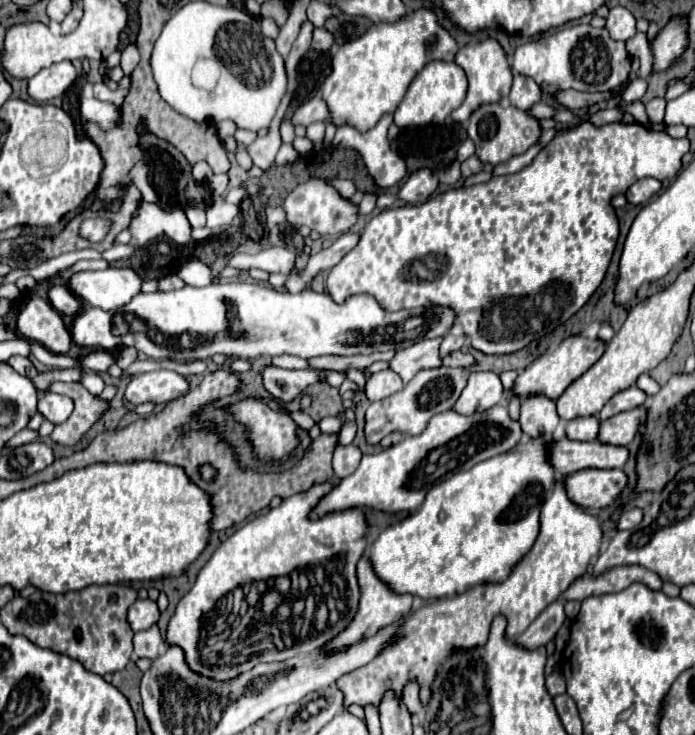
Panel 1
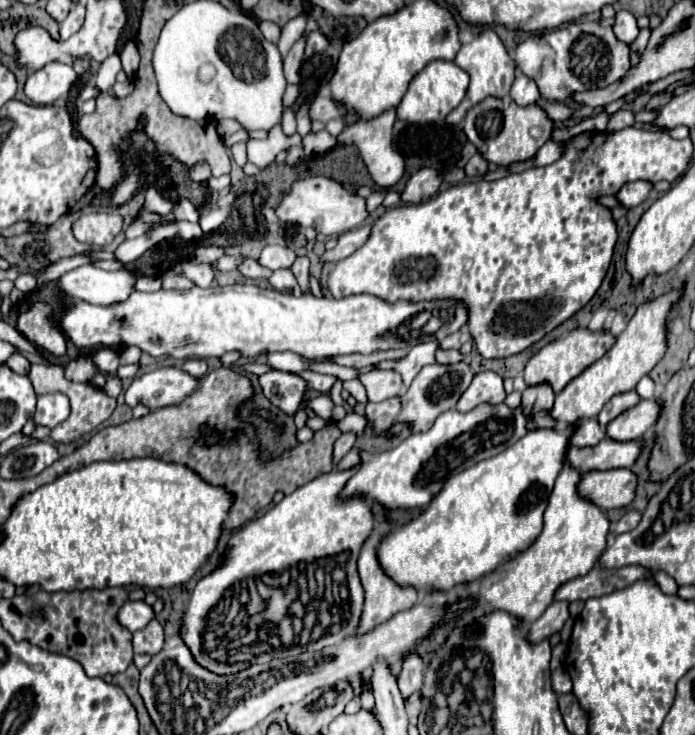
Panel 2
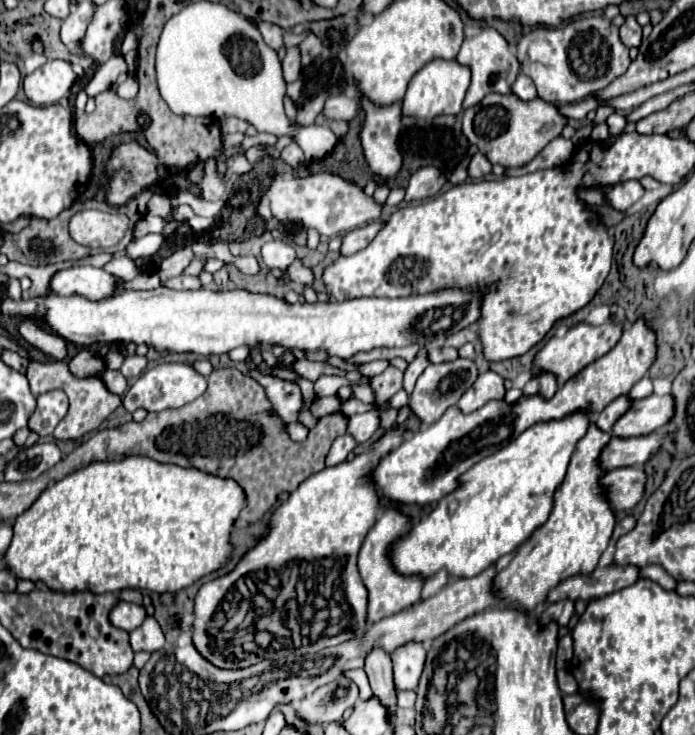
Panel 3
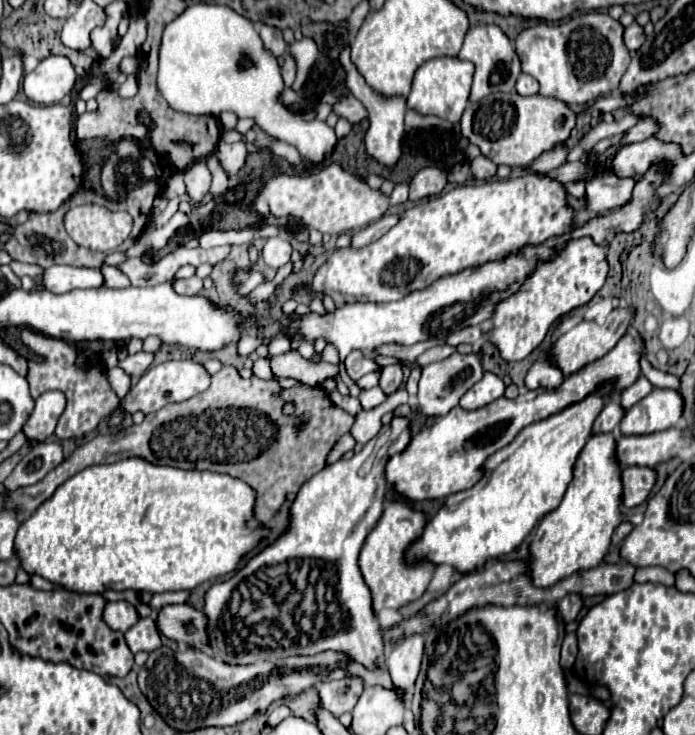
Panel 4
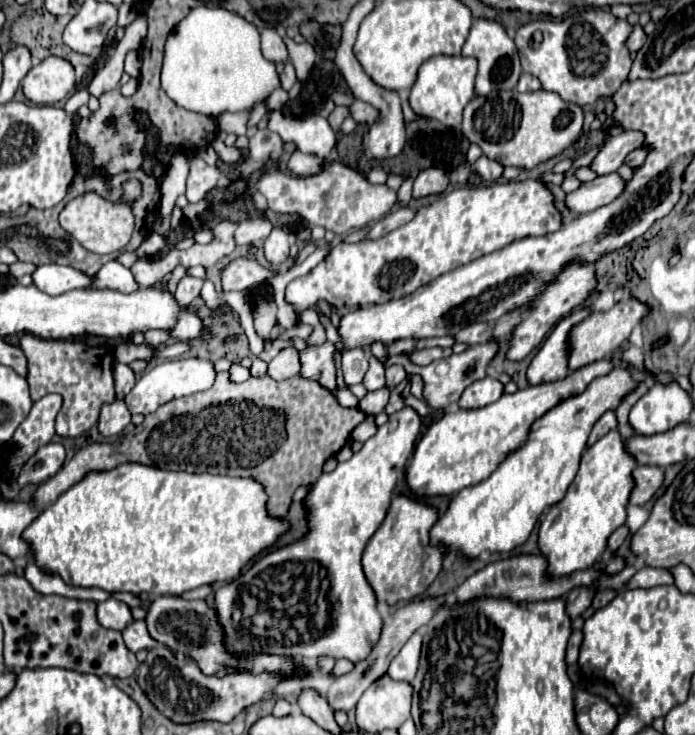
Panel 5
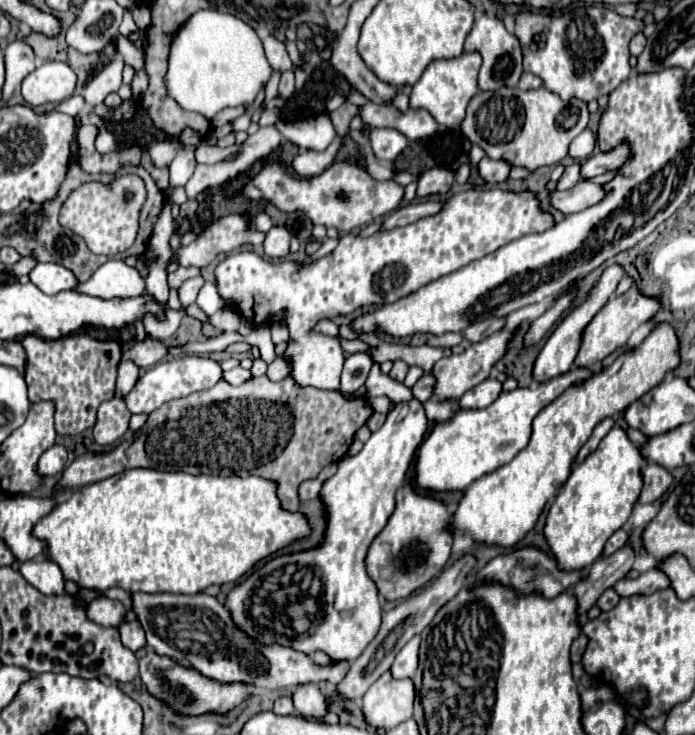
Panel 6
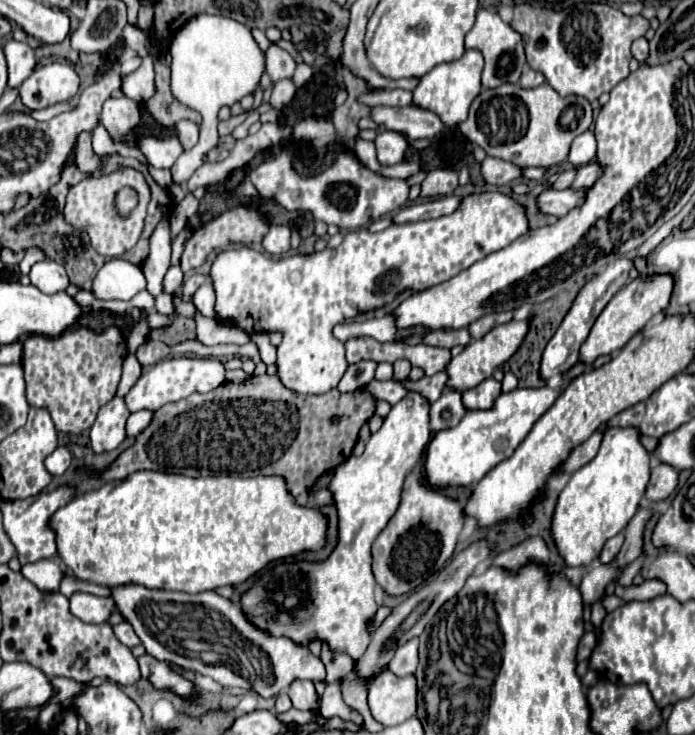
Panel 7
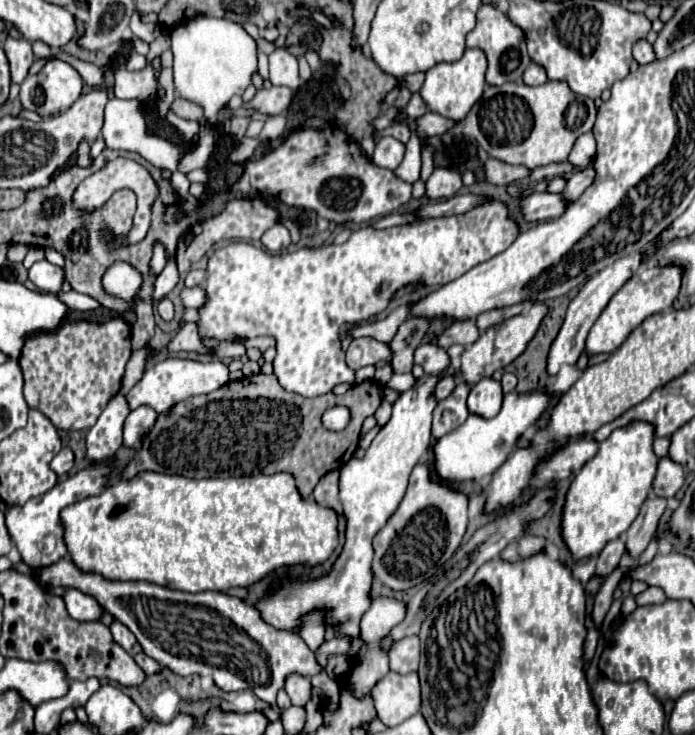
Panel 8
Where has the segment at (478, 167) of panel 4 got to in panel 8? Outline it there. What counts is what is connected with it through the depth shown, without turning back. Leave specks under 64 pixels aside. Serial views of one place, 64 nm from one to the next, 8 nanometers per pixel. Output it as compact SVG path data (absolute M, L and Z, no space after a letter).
M490 158L486 162L486 180L498 186L506 186L506 184L514 184L514 182L524 182L530 176L530 168L524 166L514 166L514 164L506 164L502 160Z

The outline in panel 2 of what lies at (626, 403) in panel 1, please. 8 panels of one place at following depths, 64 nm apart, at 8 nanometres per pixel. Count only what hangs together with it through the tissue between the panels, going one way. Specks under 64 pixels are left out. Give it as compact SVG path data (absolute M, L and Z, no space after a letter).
M634 390L614 396L614 398L612 398L604 408L602 408L602 412L598 414L598 424L600 424L602 428L606 428L606 426L616 418L616 416L620 416L620 414L626 412L628 408L636 406L638 400L640 400L640 396L638 396Z

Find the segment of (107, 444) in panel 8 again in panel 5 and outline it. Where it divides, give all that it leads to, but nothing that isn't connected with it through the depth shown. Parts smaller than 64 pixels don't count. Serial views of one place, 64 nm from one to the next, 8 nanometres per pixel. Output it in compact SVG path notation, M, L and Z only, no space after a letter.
M114 400L110 404L104 404L100 410L100 420L98 420L98 432L104 438L118 436L128 424L130 424L130 412L124 404L124 400Z

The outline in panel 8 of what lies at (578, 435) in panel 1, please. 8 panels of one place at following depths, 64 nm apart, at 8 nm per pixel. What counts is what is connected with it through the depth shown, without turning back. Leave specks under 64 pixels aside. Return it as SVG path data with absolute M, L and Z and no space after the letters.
M634 420L618 430L614 430L602 444L598 454L588 460L582 470L576 474L568 496L566 496L566 508L564 508L564 520L562 520L562 536L574 556L574 560L582 560L582 558L594 558L602 552L602 548L610 542L620 538L620 534L624 534L630 524L636 520L636 516L640 514L640 508L644 504L644 500L648 498L650 490L652 490L652 480L656 476L656 468L658 468L658 456L654 454L654 438L656 438L656 428L652 428L652 424L644 422L644 420Z

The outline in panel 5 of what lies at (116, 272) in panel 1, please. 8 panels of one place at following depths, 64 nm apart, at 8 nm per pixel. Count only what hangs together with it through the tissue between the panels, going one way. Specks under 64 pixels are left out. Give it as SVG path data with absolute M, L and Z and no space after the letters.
M42 264L36 268L32 274L34 286L38 286L46 294L64 294L74 288L88 288L92 278L86 274L70 268L70 266L60 266L60 264Z

